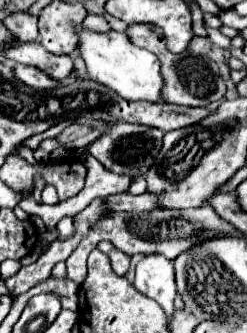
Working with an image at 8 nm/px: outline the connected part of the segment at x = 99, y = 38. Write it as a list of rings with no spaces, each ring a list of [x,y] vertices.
[[[80,29],[80,55],[86,61],[88,77],[96,83],[102,83],[116,91],[120,97],[128,101],[148,101],[158,103],[162,99],[164,79],[160,75],[160,61],[154,53],[148,53],[136,47],[124,33],[108,31],[108,33],[94,33]]]

